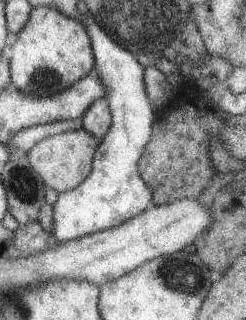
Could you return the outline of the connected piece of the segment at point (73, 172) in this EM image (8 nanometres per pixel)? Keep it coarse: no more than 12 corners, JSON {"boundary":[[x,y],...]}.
{"boundary":[[81,127],[25,155],[60,194],[89,175],[100,140]]}

